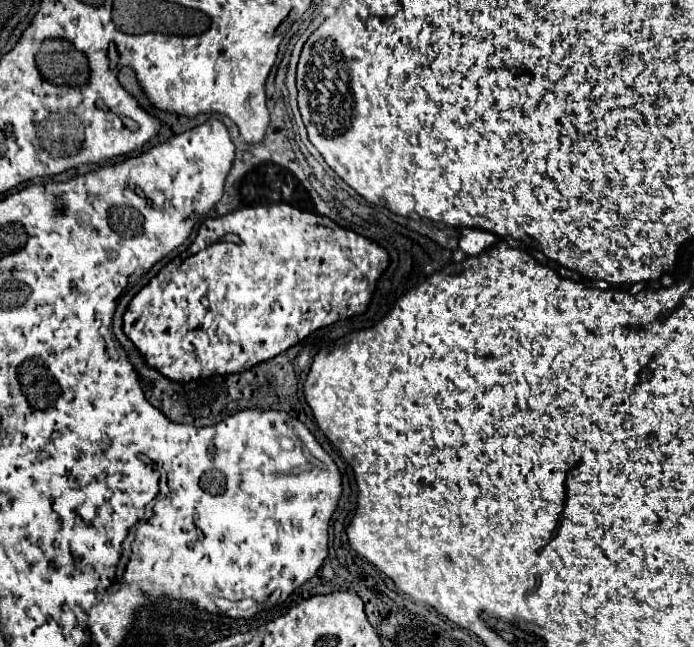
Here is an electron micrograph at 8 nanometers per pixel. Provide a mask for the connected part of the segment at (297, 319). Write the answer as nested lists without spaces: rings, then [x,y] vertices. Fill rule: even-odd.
[[[258,204],[249,208],[239,208],[227,216],[221,218],[209,218],[203,222],[199,228],[199,234],[195,242],[177,258],[173,258],[141,292],[135,294],[135,298],[129,302],[127,312],[123,316],[123,332],[133,340],[133,344],[139,348],[143,354],[145,362],[159,370],[165,378],[177,380],[177,382],[187,382],[203,376],[217,376],[217,374],[239,374],[249,368],[253,368],[259,362],[271,360],[273,356],[289,350],[297,342],[305,340],[311,332],[329,326],[341,318],[351,318],[357,314],[363,314],[371,302],[375,284],[379,276],[387,270],[389,266],[389,254],[385,248],[375,244],[373,240],[367,240],[365,236],[359,236],[351,230],[345,230],[337,226],[333,220],[327,216],[315,214],[315,212],[305,212],[297,210],[289,204]]]

